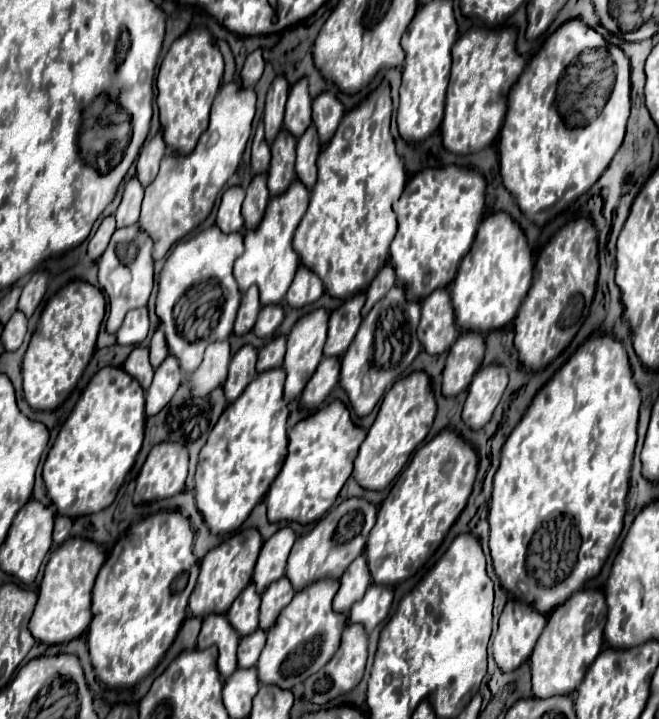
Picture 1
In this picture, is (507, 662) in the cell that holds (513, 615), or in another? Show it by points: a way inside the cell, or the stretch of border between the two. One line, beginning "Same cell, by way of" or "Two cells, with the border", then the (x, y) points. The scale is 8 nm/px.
Same cell, by way of (506, 648)

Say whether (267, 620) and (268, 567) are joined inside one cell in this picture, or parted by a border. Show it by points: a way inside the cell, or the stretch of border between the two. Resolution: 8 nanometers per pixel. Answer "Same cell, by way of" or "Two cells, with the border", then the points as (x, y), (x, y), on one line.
Two cells, with the border (261, 596), (262, 593), (266, 592), (266, 589), (271, 584), (274, 584), (274, 581), (278, 581), (278, 579), (281, 579), (285, 576)

